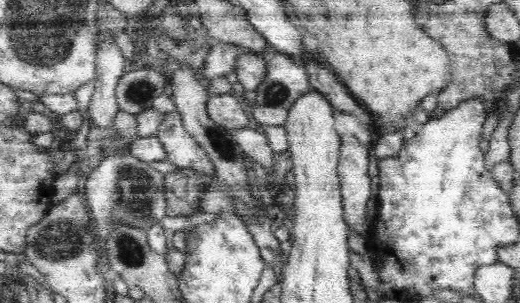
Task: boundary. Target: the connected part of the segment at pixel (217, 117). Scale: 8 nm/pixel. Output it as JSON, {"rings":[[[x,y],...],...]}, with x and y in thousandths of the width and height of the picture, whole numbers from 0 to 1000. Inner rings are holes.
{"rings":[[[446,307],[404,317],[398,330],[398,380],[435,429],[473,422],[479,406],[473,366]]]}

